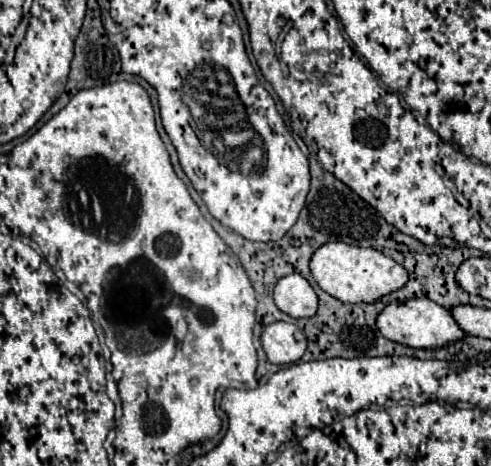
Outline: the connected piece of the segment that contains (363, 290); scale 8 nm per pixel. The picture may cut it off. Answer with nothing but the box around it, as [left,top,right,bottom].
[310,243,408,303]

